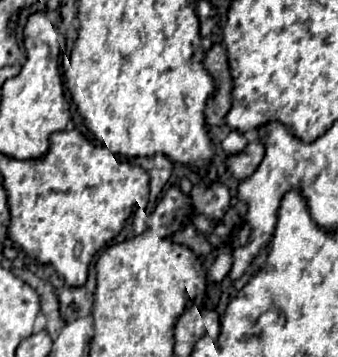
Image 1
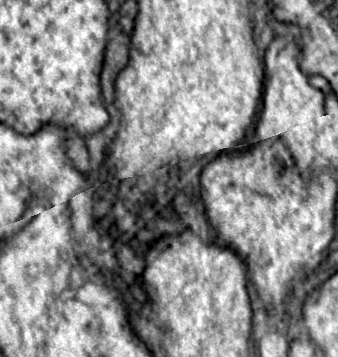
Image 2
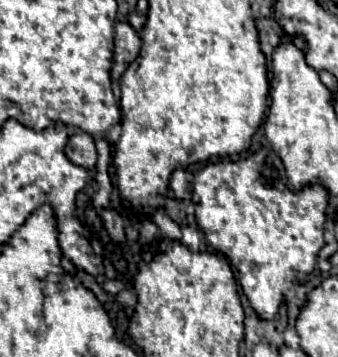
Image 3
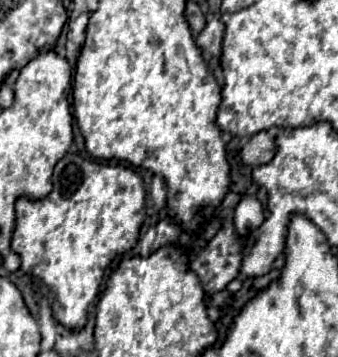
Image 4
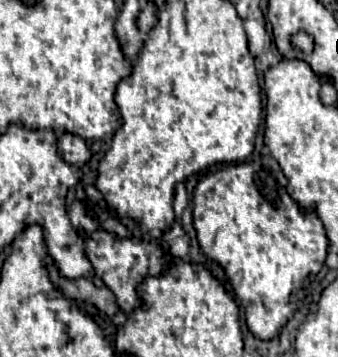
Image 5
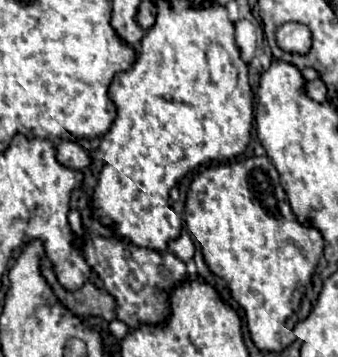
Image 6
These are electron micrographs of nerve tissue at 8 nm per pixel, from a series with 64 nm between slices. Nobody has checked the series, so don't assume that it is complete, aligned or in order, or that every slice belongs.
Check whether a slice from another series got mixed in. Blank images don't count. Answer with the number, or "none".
none

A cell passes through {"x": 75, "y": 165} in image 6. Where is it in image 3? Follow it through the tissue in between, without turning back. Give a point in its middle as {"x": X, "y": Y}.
{"x": 79, "y": 149}

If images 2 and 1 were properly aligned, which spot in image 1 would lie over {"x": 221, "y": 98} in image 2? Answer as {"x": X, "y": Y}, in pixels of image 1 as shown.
{"x": 111, "y": 102}

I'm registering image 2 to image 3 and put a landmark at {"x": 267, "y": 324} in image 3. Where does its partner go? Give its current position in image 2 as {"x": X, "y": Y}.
{"x": 275, "y": 321}

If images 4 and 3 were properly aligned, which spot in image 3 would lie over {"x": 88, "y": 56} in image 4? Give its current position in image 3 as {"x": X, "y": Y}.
{"x": 249, "y": 56}

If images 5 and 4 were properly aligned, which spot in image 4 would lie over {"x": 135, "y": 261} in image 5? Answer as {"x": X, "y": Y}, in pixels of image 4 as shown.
{"x": 202, "y": 261}

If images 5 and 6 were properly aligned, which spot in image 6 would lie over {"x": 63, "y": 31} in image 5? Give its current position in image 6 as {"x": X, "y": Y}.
{"x": 57, "y": 26}

